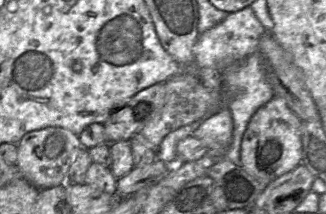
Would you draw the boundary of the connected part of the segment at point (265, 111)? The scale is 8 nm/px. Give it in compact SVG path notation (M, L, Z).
M274 96L255 112L248 123L241 144L241 166L267 186L276 178L295 169L301 164L301 159L302 122L283 98Z

